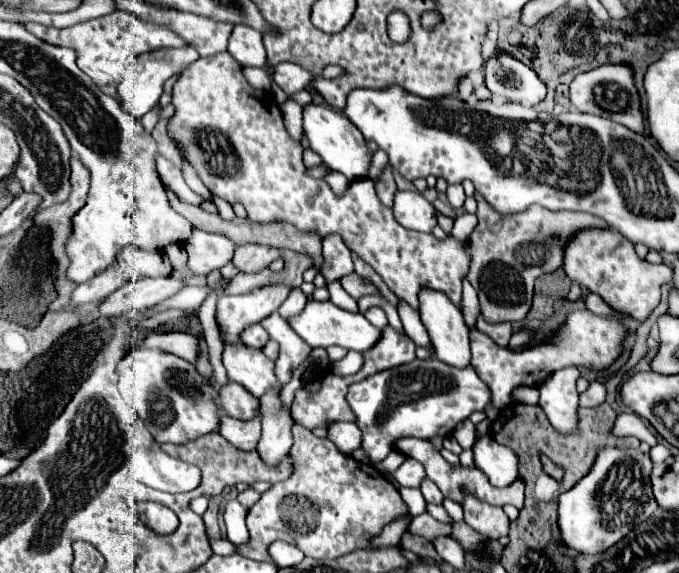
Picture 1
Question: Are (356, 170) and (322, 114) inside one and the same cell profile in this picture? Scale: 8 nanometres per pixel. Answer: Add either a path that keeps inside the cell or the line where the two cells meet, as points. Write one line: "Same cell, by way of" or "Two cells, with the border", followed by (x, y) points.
Same cell, by way of (333, 120)

